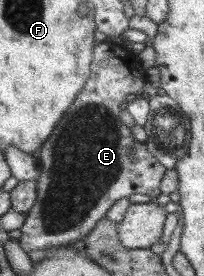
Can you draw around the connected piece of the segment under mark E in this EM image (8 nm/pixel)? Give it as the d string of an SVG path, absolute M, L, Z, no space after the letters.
M99 41L94 44L89 79L75 99L75 105L66 110L50 137L47 137L36 152L40 167L40 174L35 182L36 199L31 209L25 213L20 227L21 237L18 239L18 245L26 254L83 240L117 200L127 198L133 193L143 193L154 199L161 192L161 181L166 173L166 166L161 165L156 157L149 154L147 148L139 146L138 141L131 136L130 128L123 125L120 117L120 113L127 110L130 99L141 93L147 94L151 77L147 76L145 68L135 71L128 54L112 41Z

